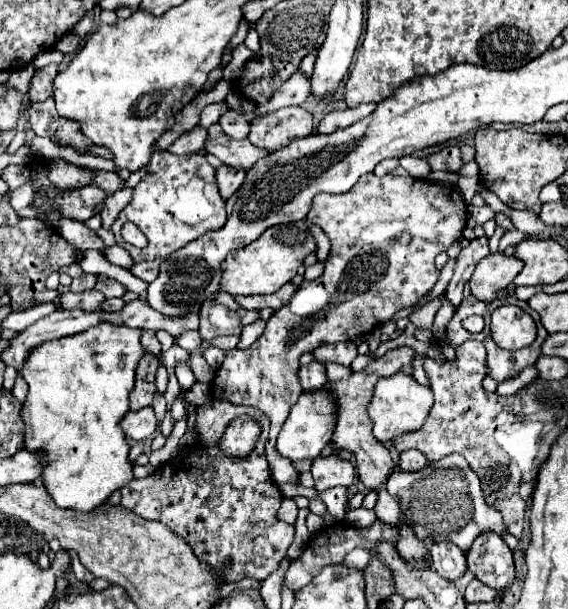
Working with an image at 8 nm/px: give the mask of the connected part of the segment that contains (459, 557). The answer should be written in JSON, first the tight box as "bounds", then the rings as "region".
{"bounds":[429,541,467,581],"region":[[[443,541],[443,543],[433,543],[429,547],[429,555],[431,555],[431,567],[447,581],[455,581],[459,579],[459,575],[463,575],[463,571],[467,571],[467,563],[465,563],[465,553],[459,551],[459,547],[451,541]]]}

